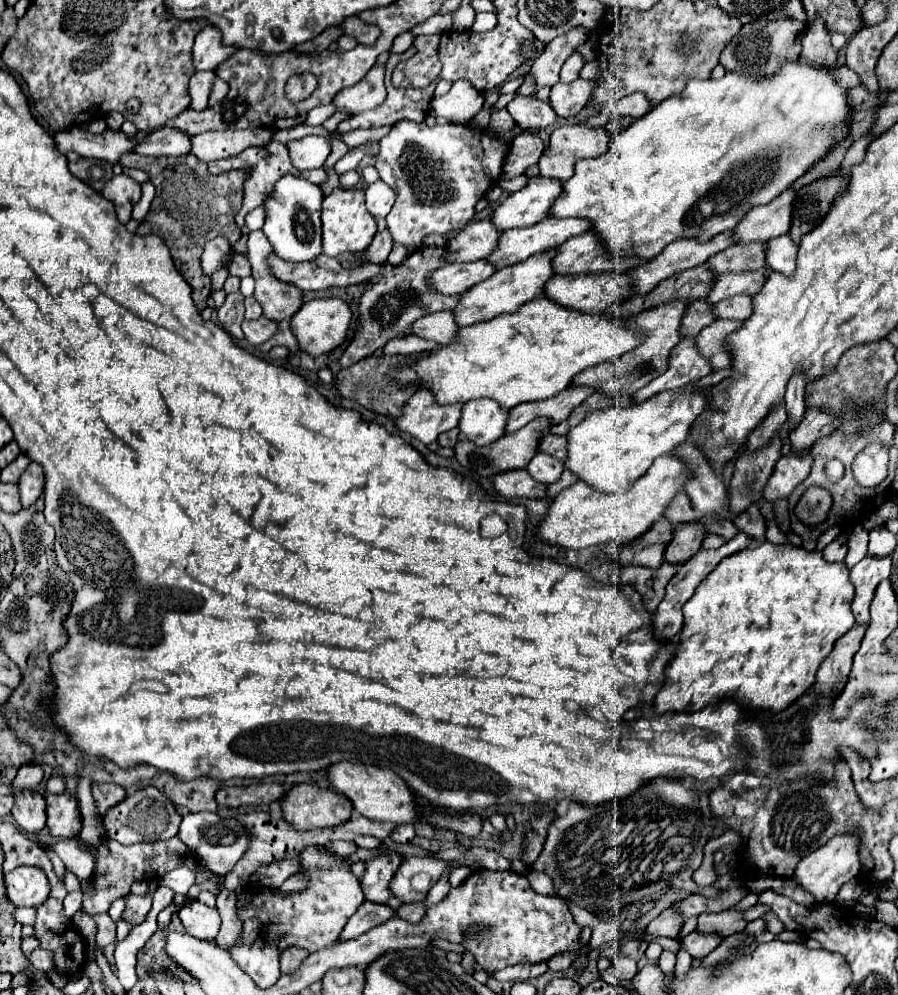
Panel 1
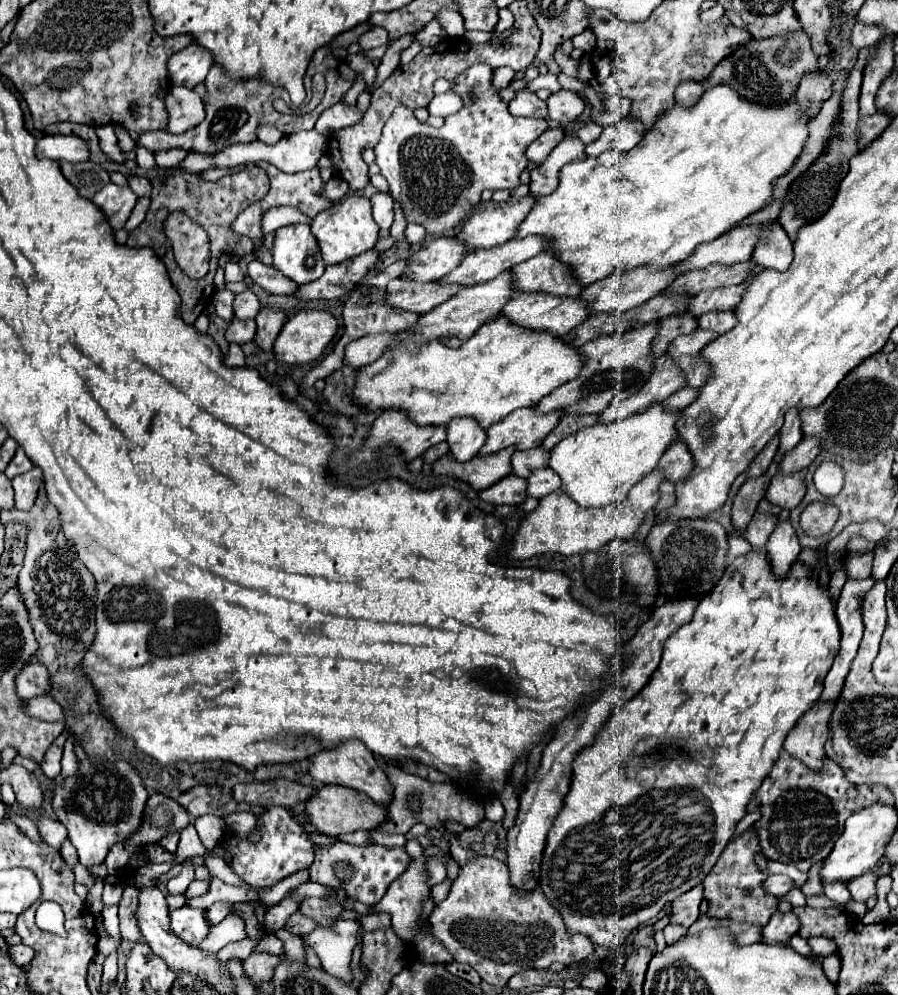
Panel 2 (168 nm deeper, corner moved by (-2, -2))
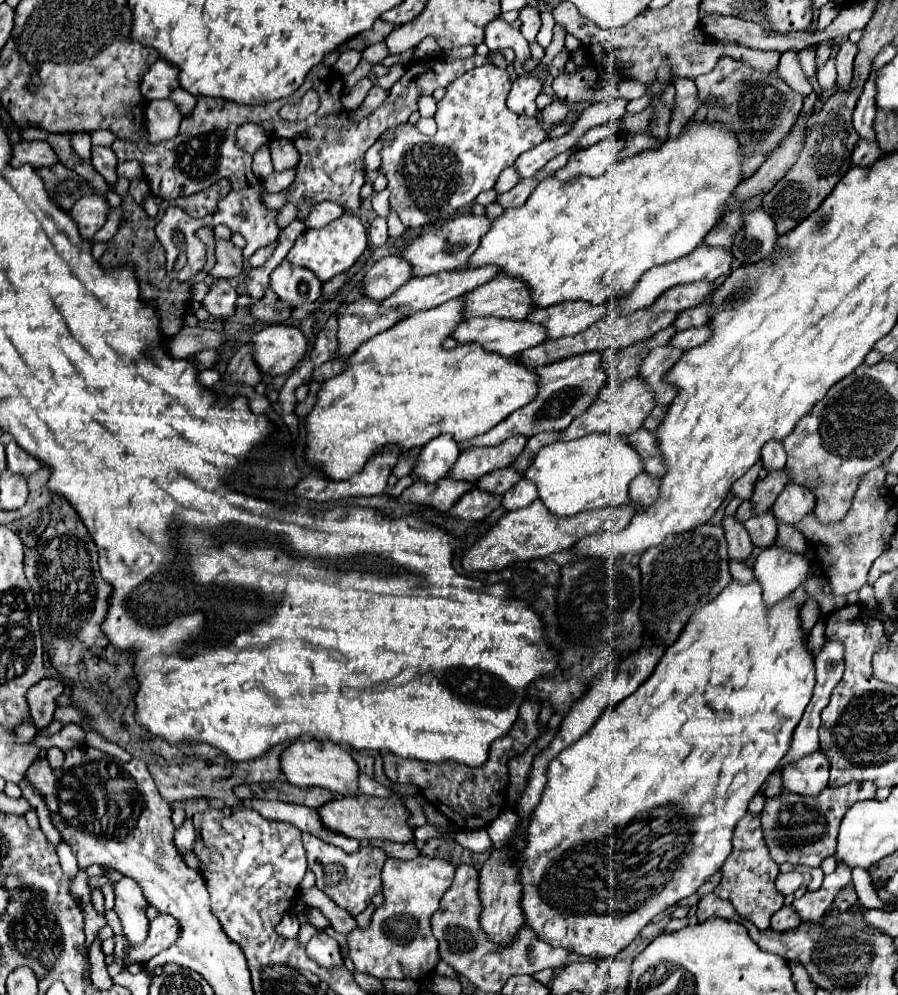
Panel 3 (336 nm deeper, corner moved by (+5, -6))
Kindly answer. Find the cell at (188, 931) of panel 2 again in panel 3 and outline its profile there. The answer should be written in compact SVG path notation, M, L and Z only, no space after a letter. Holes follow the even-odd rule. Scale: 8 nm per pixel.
M159 913L153 921L151 921L151 929L149 929L149 937L141 947L129 947L127 959L125 963L133 963L133 961L149 961L151 957L155 957L157 953L161 953L163 949L169 949L173 943L177 943L181 935L181 925L173 915L167 913Z

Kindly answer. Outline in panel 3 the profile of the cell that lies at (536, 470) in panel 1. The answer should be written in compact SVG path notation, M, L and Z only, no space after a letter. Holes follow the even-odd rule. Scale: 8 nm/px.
M521 479L517 485L513 485L513 487L503 495L503 507L505 507L507 511L523 509L523 507L531 505L537 497L539 497L537 487L535 487L529 479Z

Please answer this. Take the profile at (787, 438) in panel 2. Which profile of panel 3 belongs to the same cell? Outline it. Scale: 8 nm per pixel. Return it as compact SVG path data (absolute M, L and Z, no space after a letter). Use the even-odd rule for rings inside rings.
M771 439L769 443L765 443L765 447L763 447L763 451L761 451L761 459L763 459L763 467L765 467L767 471L783 469L783 467L785 467L785 461L787 461L783 443L777 441L777 439Z

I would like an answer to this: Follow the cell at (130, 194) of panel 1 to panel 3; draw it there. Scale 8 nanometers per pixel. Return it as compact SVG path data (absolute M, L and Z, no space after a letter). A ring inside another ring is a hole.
M87 195L87 197L81 197L69 213L77 221L81 237L93 239L93 235L105 225L109 211L111 211L111 205L105 197Z

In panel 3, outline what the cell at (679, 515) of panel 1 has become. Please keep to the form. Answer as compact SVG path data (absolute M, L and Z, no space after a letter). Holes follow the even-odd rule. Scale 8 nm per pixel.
M641 473L631 481L629 487L631 501L639 501L643 507L651 507L657 501L657 495L659 495L659 479Z

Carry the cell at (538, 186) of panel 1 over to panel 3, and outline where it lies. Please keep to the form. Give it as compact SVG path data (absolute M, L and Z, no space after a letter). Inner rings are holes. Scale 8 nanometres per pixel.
M461 215L457 219L447 219L439 225L425 227L423 233L403 249L403 257L413 265L413 275L431 275L439 271L449 271L457 267L465 267L469 257L477 251L481 237L491 229L493 219L487 215Z

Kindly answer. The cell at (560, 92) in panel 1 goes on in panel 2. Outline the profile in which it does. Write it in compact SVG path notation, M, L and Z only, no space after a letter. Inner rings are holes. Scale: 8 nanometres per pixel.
M558 91L548 97L548 117L556 123L574 123L584 111L584 101L574 91Z

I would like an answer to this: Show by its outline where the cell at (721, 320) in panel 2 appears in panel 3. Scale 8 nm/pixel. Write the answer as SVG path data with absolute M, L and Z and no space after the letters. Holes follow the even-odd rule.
M701 325L701 327L691 327L691 329L685 329L685 331L677 331L677 335L671 339L669 345L673 347L681 347L683 351L687 349L693 349L697 345L703 345L709 337L711 337L713 329L707 325Z

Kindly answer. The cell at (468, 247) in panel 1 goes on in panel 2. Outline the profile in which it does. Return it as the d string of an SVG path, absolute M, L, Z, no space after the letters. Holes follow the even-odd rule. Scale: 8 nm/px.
M440 237L422 247L420 251L406 257L406 271L402 279L412 279L416 283L436 281L444 277L448 271L452 271L466 255L466 249L462 243L454 237Z

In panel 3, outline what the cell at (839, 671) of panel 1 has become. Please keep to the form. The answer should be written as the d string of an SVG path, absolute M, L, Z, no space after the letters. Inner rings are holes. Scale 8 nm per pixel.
M817 749L809 755L803 755L797 761L787 763L781 769L783 787L787 787L793 793L803 795L817 795L817 791L827 787L829 781L829 761L827 755Z

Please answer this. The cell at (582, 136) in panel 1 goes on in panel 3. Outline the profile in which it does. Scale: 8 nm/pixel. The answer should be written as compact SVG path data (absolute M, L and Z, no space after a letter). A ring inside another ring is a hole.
M521 179L521 183L517 183L511 191L503 193L497 197L497 201L503 205L503 207L519 207L523 205L529 195L533 193L533 189L539 185L537 179Z

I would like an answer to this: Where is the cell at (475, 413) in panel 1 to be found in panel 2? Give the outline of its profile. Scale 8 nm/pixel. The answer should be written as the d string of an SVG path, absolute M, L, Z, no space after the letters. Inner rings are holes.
M456 417L446 427L448 455L456 457L460 463L470 461L486 441L486 431L468 417Z

